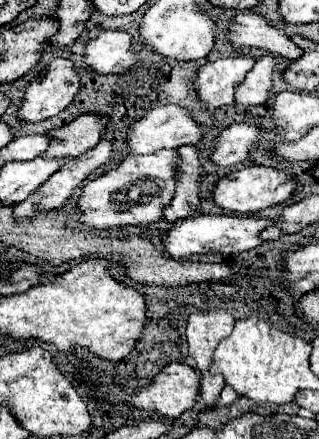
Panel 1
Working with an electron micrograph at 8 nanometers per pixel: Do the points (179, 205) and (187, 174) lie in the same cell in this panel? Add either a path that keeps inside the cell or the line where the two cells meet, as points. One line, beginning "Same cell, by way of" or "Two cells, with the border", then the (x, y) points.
Same cell, by way of (184, 190)

